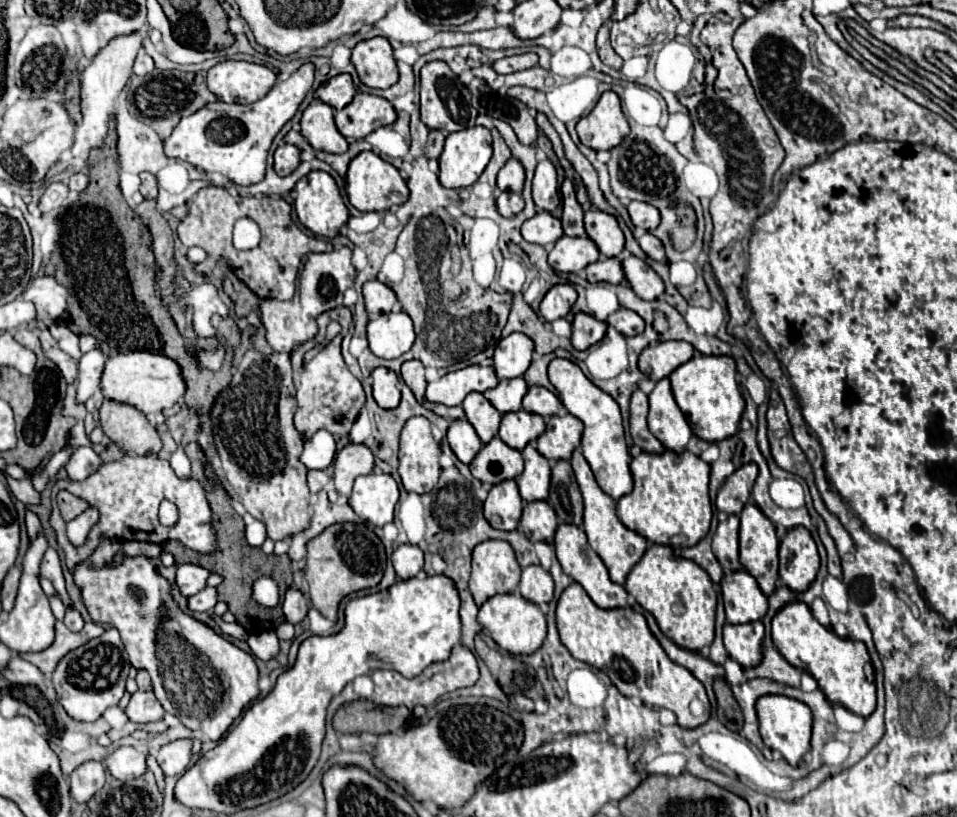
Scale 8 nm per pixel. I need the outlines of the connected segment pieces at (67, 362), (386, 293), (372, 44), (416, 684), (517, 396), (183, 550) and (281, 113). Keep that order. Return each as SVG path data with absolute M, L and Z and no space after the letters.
M50 348L46 350L46 356L60 368L62 376L66 378L68 384L74 384L78 378L78 362L74 358L70 358L66 352L62 352L60 348Z
M368 280L364 284L364 304L370 316L378 316L384 312L390 312L396 304L396 294L392 288L382 284L380 280Z
M382 36L358 42L352 48L352 64L360 82L370 88L390 88L394 82L398 82L392 46Z
M456 644L452 648L452 654L448 660L444 662L434 662L430 664L420 676L416 678L404 678L402 674L394 672L394 670L374 670L372 674L374 680L374 696L372 702L378 706L406 706L408 710L420 706L430 706L436 702L436 698L440 698L442 694L454 692L458 688L466 688L472 686L478 680L478 660L476 656L462 644Z
M512 378L512 380L500 380L496 388L490 388L484 392L484 396L498 408L500 414L506 414L510 410L522 408L522 396L526 394L528 384L524 378Z
M206 470L206 474L212 478L208 484L204 484L204 490L206 490L206 500L210 504L210 510L212 510L212 528L214 528L214 534L216 534L216 550L210 552L210 554L200 554L200 552L194 552L190 548L186 548L184 544L176 542L176 540L168 540L164 544L164 552L170 552L174 558L176 558L176 564L186 564L186 562L194 562L194 564L200 564L200 566L206 566L210 572L218 572L222 576L222 584L218 586L218 600L224 600L228 602L230 606L230 612L238 618L238 624L246 626L250 632L254 630L254 624L250 620L258 620L258 626L270 626L270 628L276 628L278 624L284 622L284 614L282 614L282 606L274 606L274 608L266 608L262 604L258 604L254 598L252 598L252 584L262 578L262 576L274 576L276 572L276 578L280 582L280 594L284 594L286 586L292 584L292 572L290 572L290 558L284 554L284 556L274 556L274 554L264 554L262 548L254 548L246 542L246 536L244 536L244 520L242 516L230 506L228 498L226 498L226 492L214 482L216 480L216 474L214 470Z
M302 64L288 80L276 82L272 90L252 104L206 104L198 112L182 118L164 140L166 156L180 158L206 172L218 172L238 186L250 186L264 178L268 148L282 126L296 114L306 92L314 82L314 66Z

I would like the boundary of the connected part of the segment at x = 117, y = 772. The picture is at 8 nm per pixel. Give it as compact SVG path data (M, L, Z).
M122 746L106 758L106 766L114 778L130 780L130 778L142 776L148 770L146 758L148 758L146 752L140 752L132 746Z

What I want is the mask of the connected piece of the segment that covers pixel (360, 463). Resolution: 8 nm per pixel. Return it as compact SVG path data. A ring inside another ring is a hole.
M346 444L334 458L334 482L338 494L350 496L354 478L370 474L374 468L374 454L366 444Z

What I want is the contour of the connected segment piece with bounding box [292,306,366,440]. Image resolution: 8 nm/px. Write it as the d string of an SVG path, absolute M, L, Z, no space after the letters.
M338 306L334 310L328 310L324 314L320 314L316 318L316 324L318 324L318 332L324 332L326 324L330 320L338 320L340 326L342 326L342 332L338 336L334 336L310 362L304 364L304 354L316 346L316 340L320 342L320 338L312 338L308 342L302 342L294 352L292 352L292 368L294 368L294 386L298 390L296 394L296 400L298 400L298 410L296 410L296 416L294 416L294 426L298 428L298 432L302 434L304 440L308 440L316 430L328 430L330 434L338 436L338 438L344 438L348 436L350 432L350 426L352 422L356 420L356 416L360 414L362 406L364 406L364 390L362 390L362 384L358 382L356 376L350 374L350 370L346 368L344 364L344 358L340 354L340 342L342 338L346 336L348 328L350 328L350 322L352 322L352 314L346 306Z

